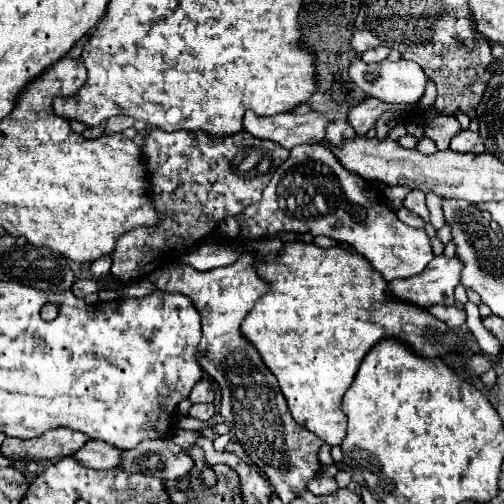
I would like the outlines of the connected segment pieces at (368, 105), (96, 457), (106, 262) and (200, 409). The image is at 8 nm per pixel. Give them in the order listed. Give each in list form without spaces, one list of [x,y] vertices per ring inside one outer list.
[[[366,99],[364,103],[360,103],[360,105],[356,105],[356,107],[352,107],[348,111],[348,123],[354,127],[354,131],[358,135],[366,135],[372,129],[372,125],[376,123],[376,119],[380,117],[380,113],[386,111],[386,109],[392,109],[392,111],[396,111],[396,109],[412,111],[412,107],[406,107],[406,105],[404,107],[400,107],[400,105],[386,105],[386,103],[378,101],[378,99]]]
[[[98,439],[88,441],[80,451],[74,453],[74,457],[80,465],[92,469],[116,469],[122,465],[122,451]]]
[[[104,255],[104,257],[96,259],[96,261],[92,263],[92,267],[90,267],[90,271],[92,271],[92,277],[94,277],[94,279],[108,277],[108,273],[110,273],[110,265],[112,265],[112,259],[110,259],[108,255]]]
[[[198,403],[198,405],[192,405],[190,409],[190,417],[202,419],[202,421],[212,419],[212,415],[214,415],[214,403]]]

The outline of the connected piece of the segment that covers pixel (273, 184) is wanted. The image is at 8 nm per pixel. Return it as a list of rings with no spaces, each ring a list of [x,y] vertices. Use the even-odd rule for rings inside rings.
[[[322,143],[292,147],[286,163],[274,171],[272,181],[264,189],[264,199],[250,205],[242,215],[220,223],[220,233],[236,233],[240,239],[248,241],[256,239],[256,233],[258,239],[280,233],[324,235],[334,241],[350,243],[386,281],[420,275],[434,257],[426,231],[400,223],[382,195],[370,187],[366,179],[344,169],[332,149]]]

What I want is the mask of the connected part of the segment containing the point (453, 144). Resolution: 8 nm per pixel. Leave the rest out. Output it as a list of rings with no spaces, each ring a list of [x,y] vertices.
[[[460,131],[452,137],[450,141],[450,149],[458,151],[458,153],[484,153],[484,141],[480,139],[480,133],[474,131]]]

